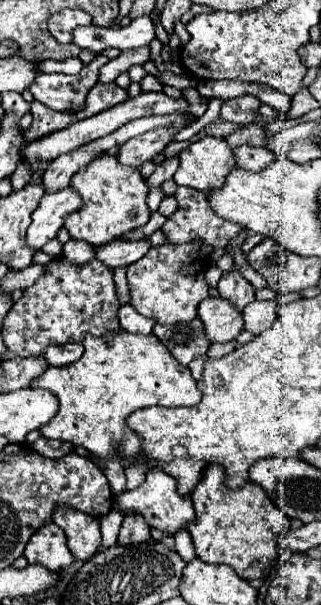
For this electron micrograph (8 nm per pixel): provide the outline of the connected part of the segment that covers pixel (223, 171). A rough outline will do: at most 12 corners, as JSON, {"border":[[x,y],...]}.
{"border":[[206,136],[180,152],[174,182],[220,188],[234,162],[224,138]]}

